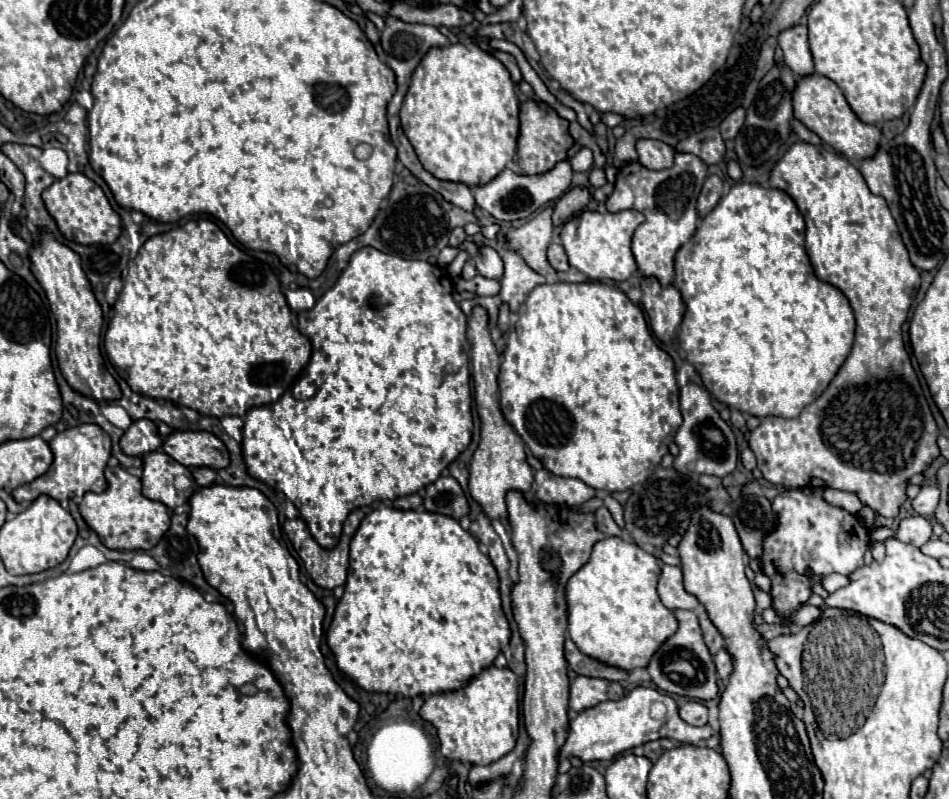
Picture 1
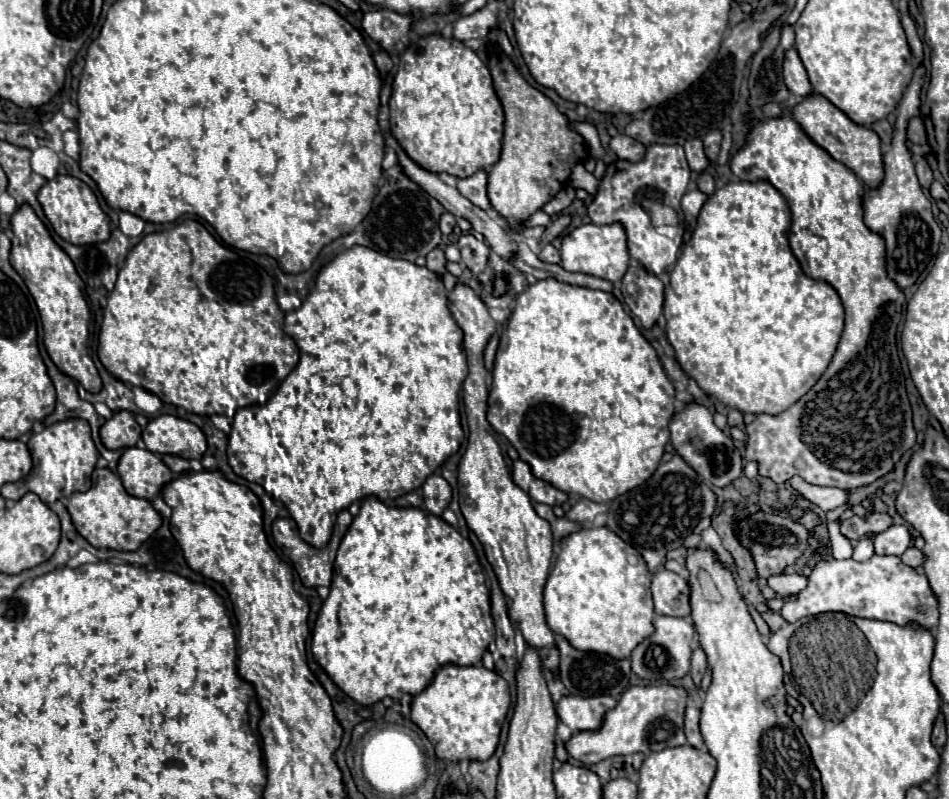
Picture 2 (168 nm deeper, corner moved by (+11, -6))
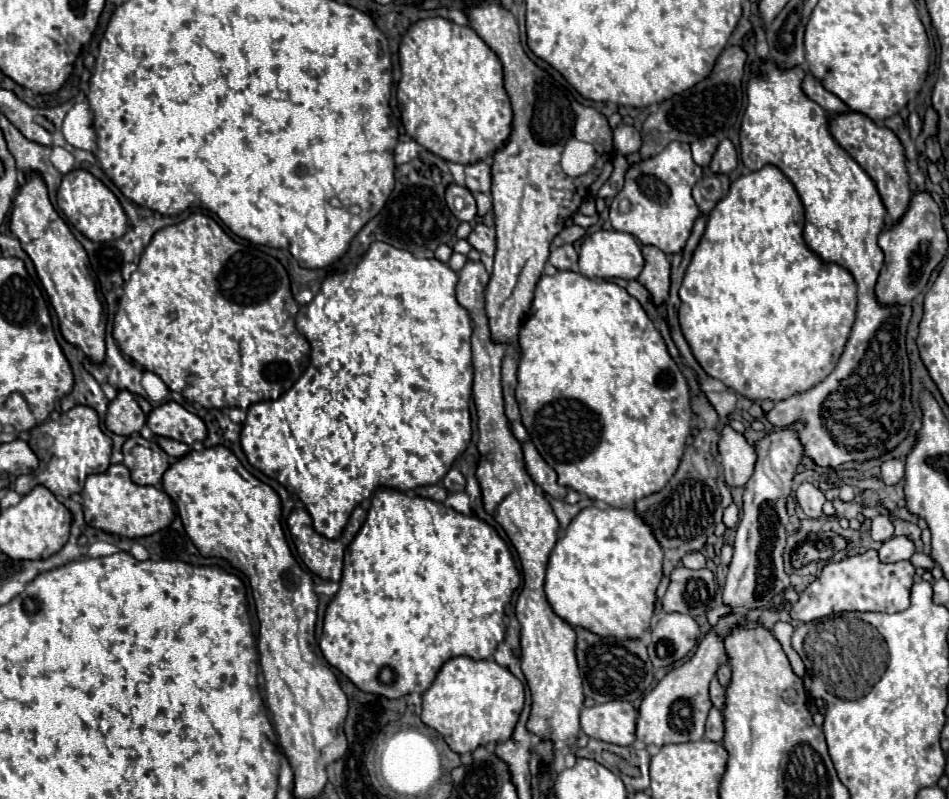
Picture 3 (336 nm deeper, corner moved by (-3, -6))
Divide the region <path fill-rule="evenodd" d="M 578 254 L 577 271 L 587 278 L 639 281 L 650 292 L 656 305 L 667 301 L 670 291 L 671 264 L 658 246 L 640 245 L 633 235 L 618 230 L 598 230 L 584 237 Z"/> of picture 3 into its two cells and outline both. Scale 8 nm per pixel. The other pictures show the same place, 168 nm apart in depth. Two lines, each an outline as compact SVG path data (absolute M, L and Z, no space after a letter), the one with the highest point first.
M598 230L584 237L578 254L577 271L587 278L606 280L633 280L641 274L646 260L640 243L633 235L618 230Z
M640 245L640 248L646 263L636 280L650 292L653 303L661 305L667 301L670 291L670 257L658 246Z

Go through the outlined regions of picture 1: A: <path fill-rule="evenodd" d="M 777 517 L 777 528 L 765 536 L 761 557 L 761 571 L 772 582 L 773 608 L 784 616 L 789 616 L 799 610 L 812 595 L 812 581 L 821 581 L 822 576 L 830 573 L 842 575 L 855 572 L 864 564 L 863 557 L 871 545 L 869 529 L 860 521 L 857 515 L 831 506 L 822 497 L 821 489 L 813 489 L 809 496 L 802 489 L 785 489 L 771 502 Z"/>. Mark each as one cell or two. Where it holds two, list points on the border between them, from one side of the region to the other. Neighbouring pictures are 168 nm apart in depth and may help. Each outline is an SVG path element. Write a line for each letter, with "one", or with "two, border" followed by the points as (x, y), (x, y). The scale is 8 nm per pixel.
A: one

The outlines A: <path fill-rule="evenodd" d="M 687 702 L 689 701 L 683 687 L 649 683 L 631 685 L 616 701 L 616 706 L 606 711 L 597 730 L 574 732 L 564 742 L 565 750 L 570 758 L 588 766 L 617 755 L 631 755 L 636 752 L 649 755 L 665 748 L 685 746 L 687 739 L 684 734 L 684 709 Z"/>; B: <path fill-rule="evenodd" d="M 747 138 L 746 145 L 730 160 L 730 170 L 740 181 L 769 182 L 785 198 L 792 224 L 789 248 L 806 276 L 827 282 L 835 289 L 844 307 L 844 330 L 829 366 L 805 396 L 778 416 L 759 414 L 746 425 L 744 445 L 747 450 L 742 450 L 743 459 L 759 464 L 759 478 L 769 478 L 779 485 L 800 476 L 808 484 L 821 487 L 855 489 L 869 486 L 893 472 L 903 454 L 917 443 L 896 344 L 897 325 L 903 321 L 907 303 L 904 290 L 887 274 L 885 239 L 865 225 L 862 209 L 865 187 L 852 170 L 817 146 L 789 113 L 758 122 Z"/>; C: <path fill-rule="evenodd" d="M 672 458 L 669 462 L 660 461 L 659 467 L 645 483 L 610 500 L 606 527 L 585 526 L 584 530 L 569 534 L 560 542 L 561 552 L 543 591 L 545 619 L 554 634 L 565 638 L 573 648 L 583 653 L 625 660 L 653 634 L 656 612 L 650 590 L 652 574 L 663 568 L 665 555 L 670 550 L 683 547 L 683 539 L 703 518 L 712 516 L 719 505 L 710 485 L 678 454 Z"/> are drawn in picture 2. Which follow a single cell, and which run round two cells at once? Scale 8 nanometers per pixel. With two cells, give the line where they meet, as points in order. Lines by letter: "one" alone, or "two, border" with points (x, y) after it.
A: one
B: one
C: two, border (606, 527), (626, 541), (641, 556), (651, 574)

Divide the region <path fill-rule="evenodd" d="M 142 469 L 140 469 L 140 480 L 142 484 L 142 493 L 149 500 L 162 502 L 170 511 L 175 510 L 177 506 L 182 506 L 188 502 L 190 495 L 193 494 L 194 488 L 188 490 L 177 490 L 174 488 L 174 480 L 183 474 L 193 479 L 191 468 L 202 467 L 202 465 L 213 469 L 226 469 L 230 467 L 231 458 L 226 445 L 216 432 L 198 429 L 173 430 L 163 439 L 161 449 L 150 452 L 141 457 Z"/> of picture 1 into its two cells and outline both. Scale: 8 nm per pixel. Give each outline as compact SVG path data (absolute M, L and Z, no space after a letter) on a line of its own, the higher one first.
M174 429L163 439L161 450L189 469L202 465L226 469L231 463L226 445L214 431Z
M161 449L150 452L141 459L143 465L139 474L142 493L146 498L162 502L170 511L188 502L194 488L177 490L174 488L174 480L181 474L193 479L189 467L176 462Z

